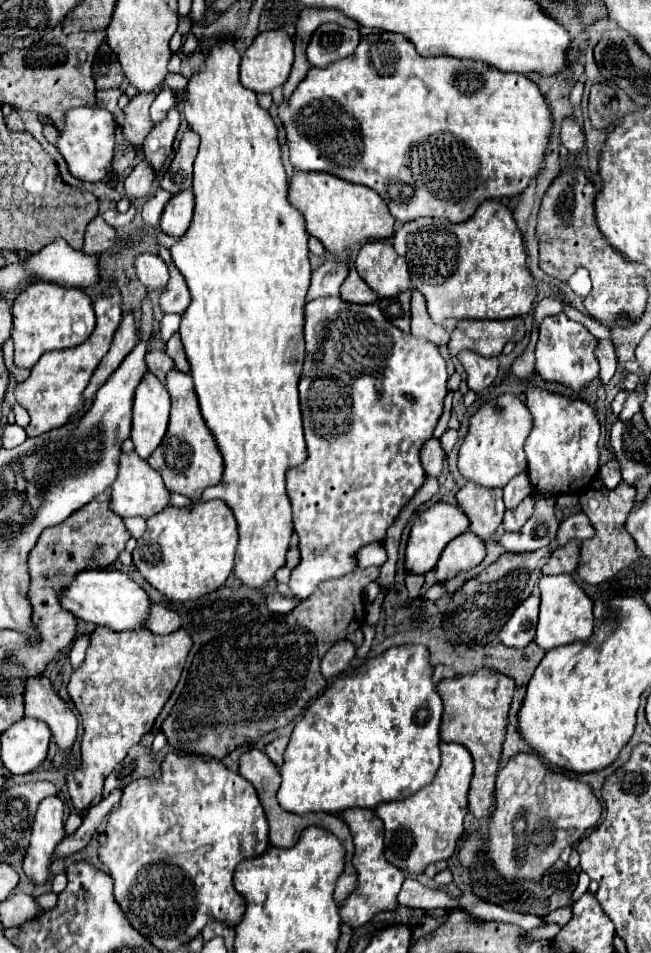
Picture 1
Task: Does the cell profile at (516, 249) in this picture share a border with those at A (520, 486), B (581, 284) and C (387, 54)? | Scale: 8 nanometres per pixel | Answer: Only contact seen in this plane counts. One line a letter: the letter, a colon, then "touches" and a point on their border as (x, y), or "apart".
A: apart
B: apart
C: touches (446, 218)

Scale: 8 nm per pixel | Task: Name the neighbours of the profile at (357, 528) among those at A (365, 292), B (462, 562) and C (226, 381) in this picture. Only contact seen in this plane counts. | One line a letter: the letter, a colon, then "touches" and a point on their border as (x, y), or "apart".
A: touches (355, 302)
B: apart
C: touches (298, 390)

